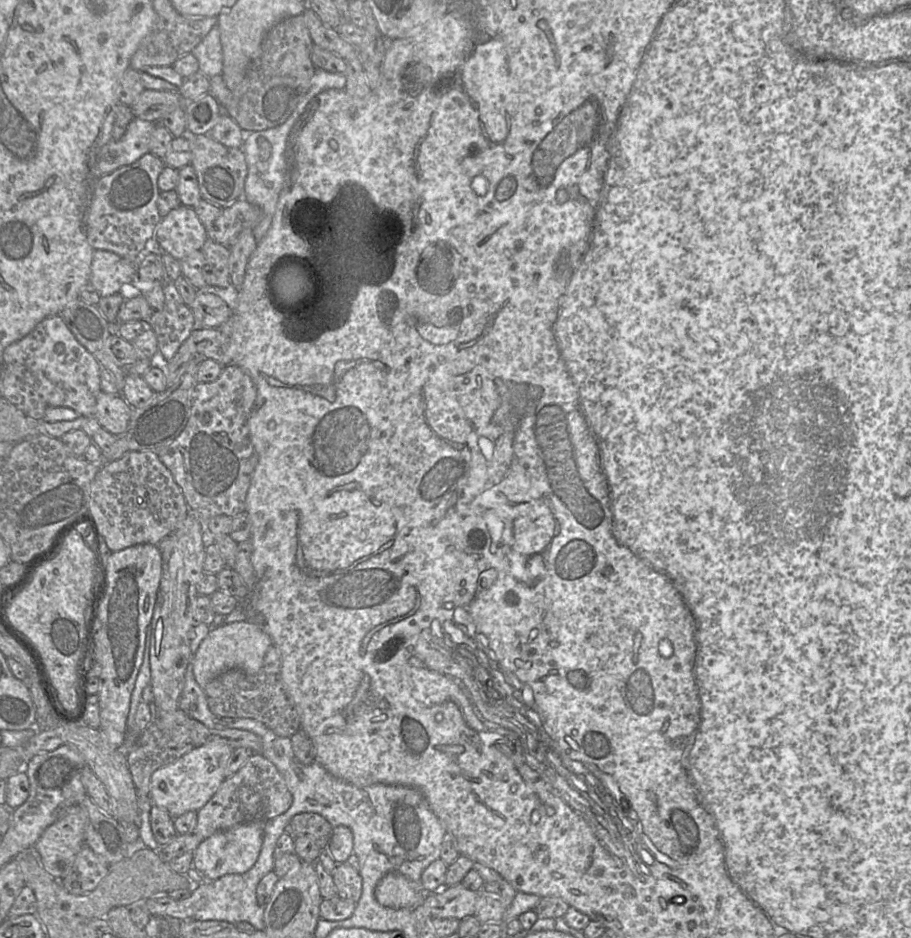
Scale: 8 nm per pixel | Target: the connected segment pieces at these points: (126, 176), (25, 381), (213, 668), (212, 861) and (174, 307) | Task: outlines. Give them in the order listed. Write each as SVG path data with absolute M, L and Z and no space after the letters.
M146 153L134 163L96 179L85 220L87 240L94 250L111 251L136 262L147 251L163 253L154 240L154 232L162 218L157 208L161 193L157 180L165 166L163 159Z
M61 315L45 318L29 334L4 350L1 365L2 398L29 418L41 420L47 409L55 408L69 408L80 416L93 417L100 391L100 366L97 360L77 341Z
M249 620L215 627L209 631L191 659L195 680L200 687L205 688L212 679L230 669L240 669L253 675L261 668L271 645L270 636Z
M266 821L243 823L231 829L216 832L203 840L192 852L192 867L208 881L216 880L227 874L246 872L257 862L261 852Z
M173 282L164 283L164 292L163 310L153 316L150 328L157 337L158 352L170 361L195 330L195 320L193 311L183 302Z

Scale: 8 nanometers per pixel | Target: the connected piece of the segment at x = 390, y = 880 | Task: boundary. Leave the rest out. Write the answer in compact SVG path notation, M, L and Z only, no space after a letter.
M398 872L387 873L377 884L376 900L385 907L416 908L426 897L426 890L419 882L414 882Z

